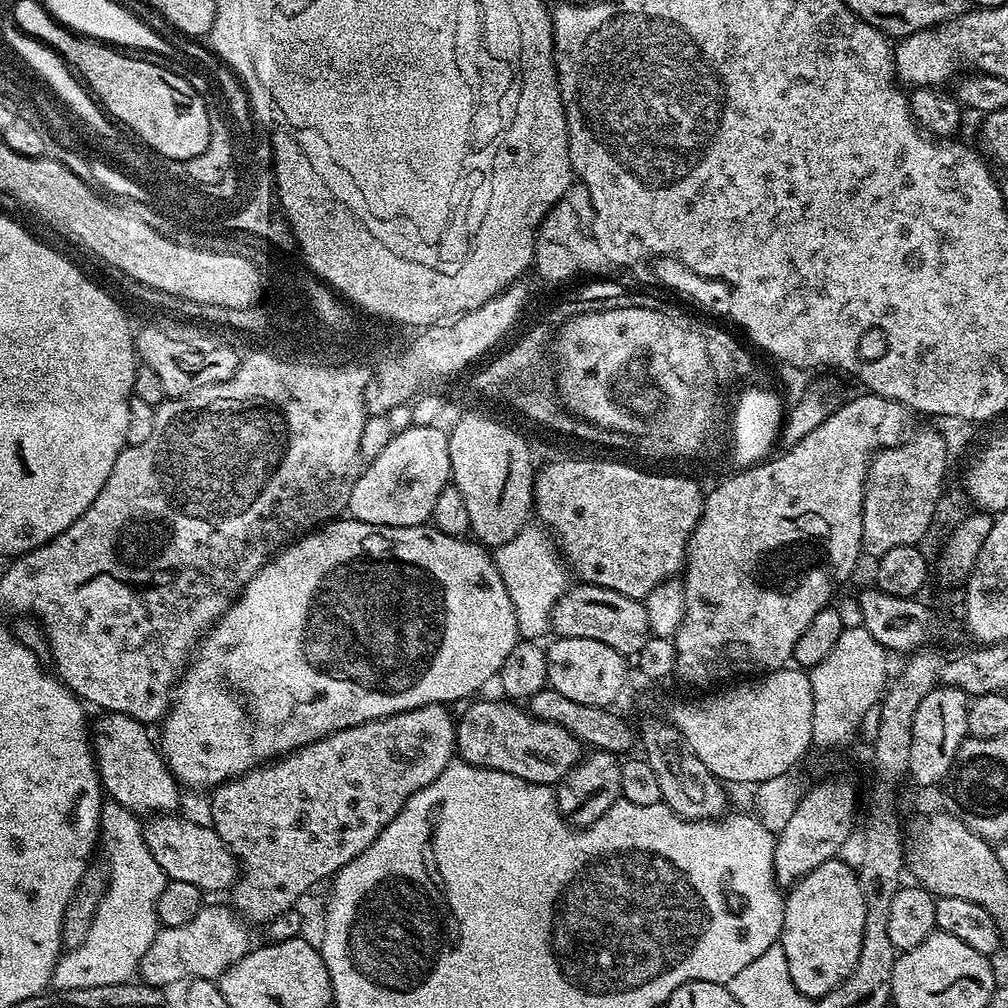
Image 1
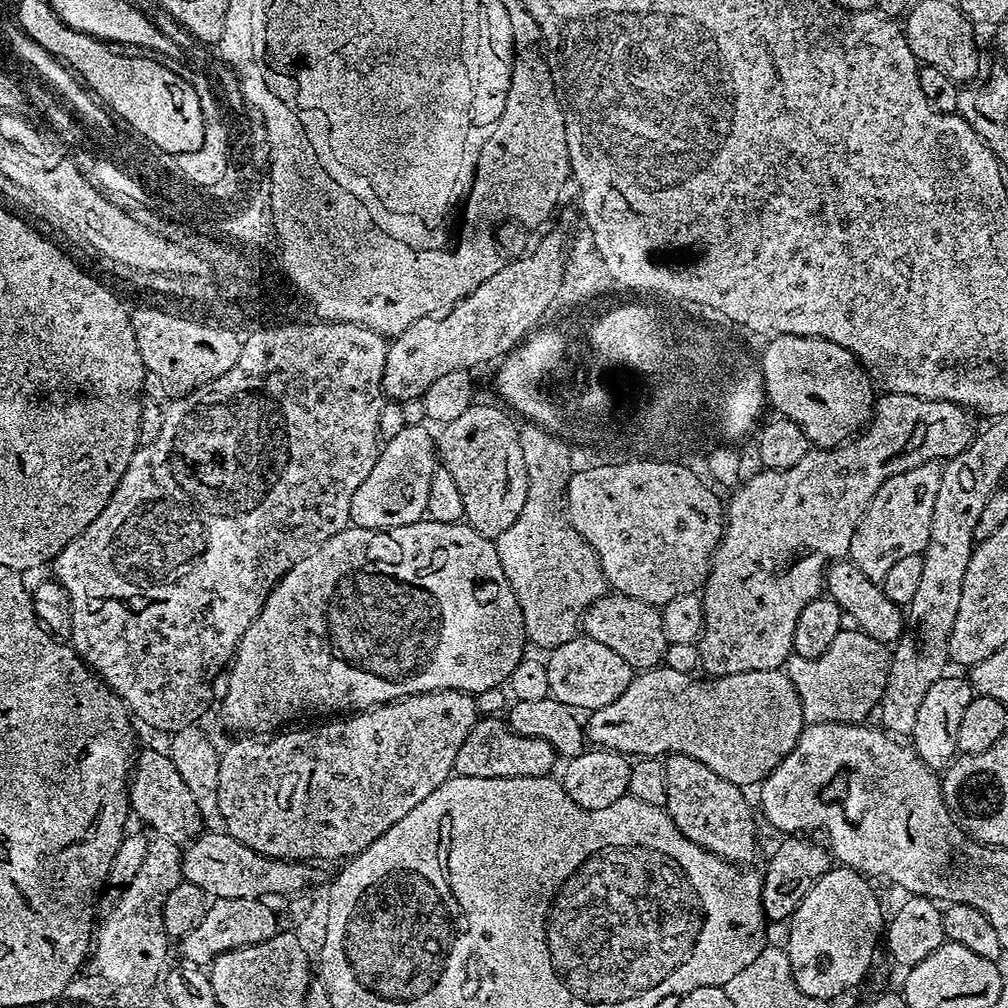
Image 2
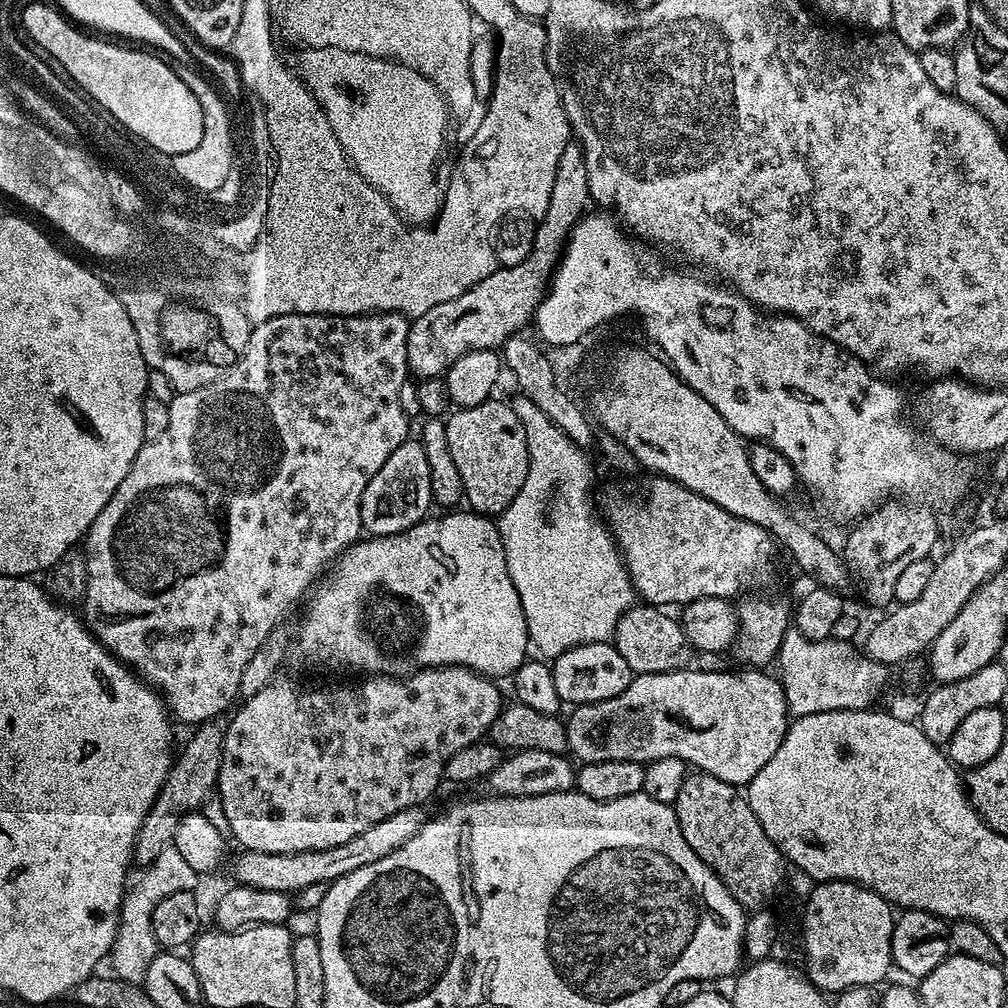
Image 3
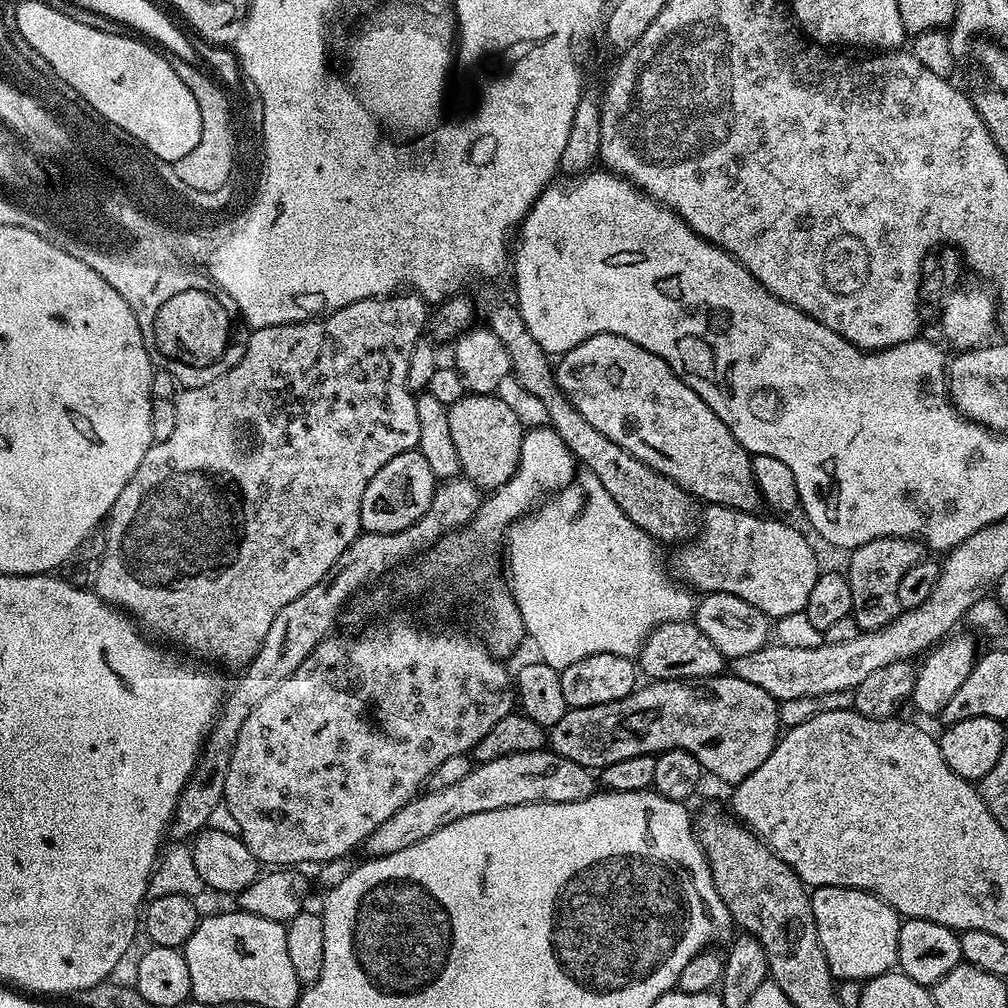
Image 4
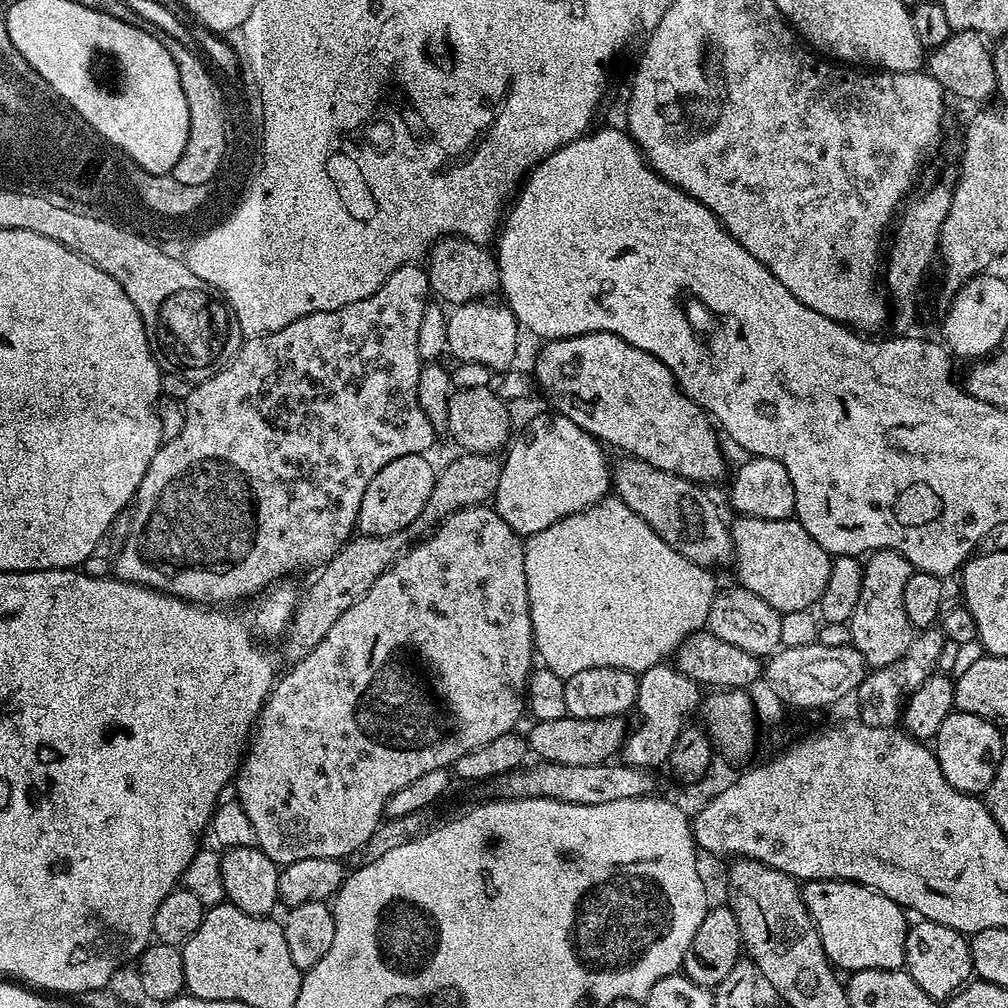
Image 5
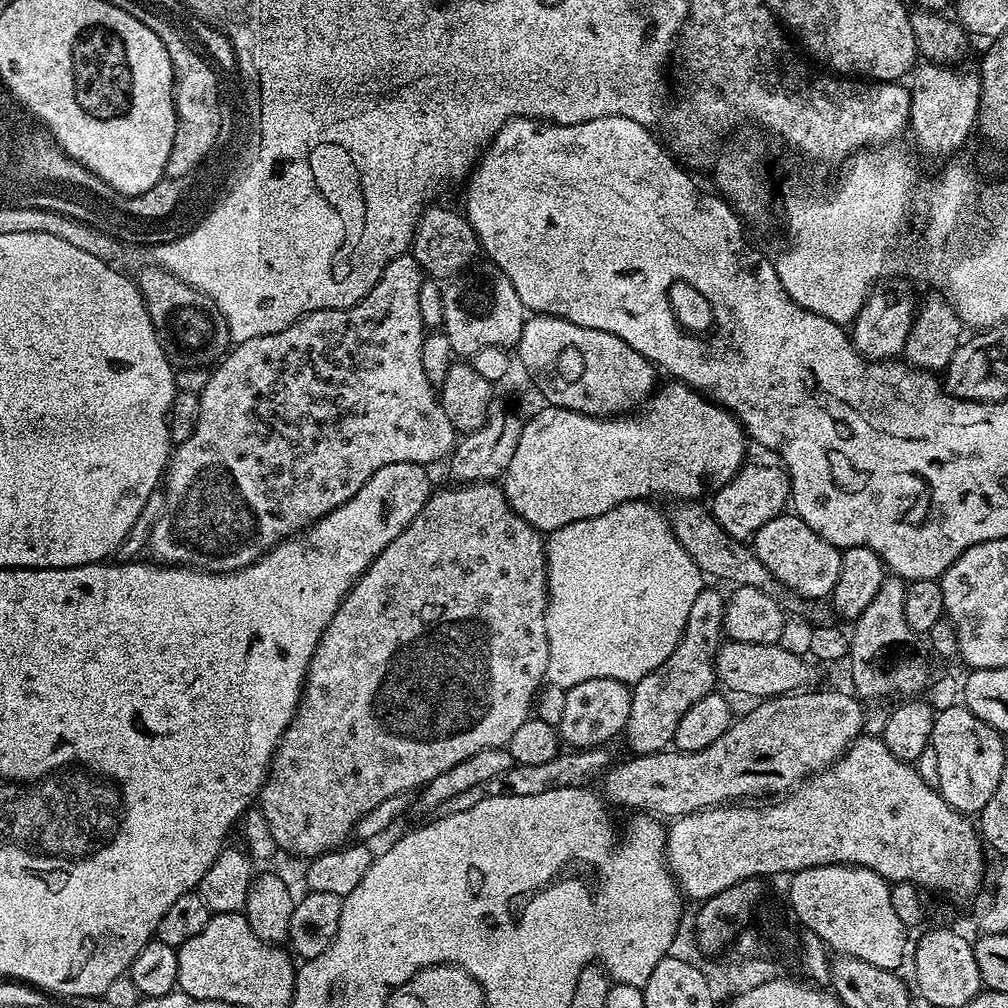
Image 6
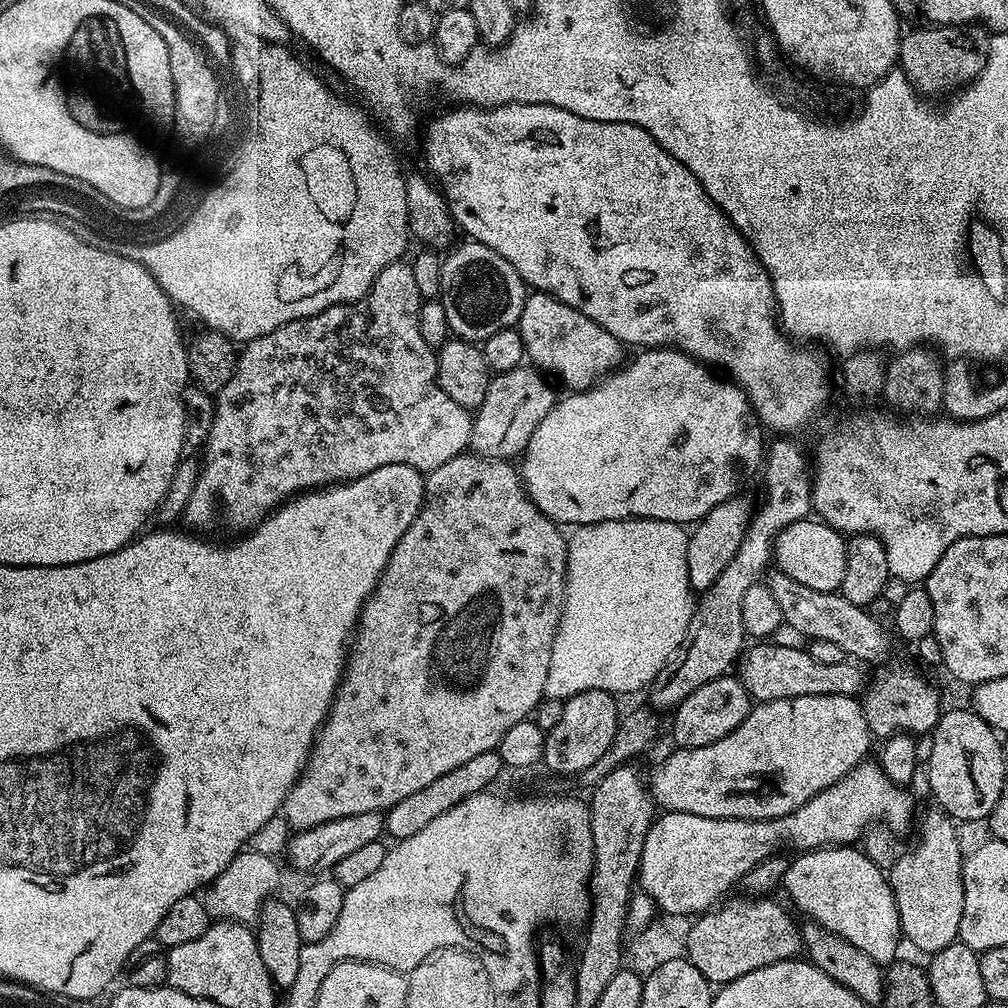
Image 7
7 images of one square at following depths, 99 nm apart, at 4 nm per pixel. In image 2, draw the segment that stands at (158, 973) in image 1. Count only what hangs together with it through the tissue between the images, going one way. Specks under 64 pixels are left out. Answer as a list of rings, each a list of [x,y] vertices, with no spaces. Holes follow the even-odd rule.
[[[246,898],[213,899],[204,911],[202,922],[198,922],[198,926],[194,926],[194,930],[190,930],[190,934],[179,941],[180,952],[188,959],[185,961],[192,966],[208,966],[217,956],[230,950],[254,946],[274,938],[278,931],[276,912],[268,904],[271,903]]]

